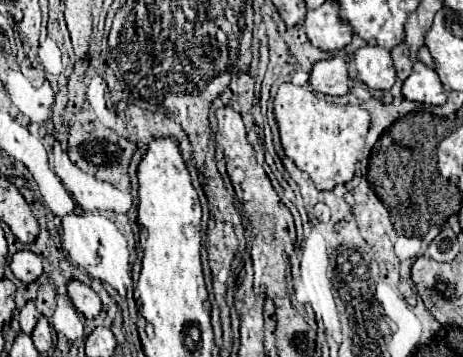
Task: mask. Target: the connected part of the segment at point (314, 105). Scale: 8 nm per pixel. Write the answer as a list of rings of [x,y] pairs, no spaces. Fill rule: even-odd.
[[[283,83],[275,95],[275,119],[279,125],[281,145],[283,145],[285,155],[313,179],[317,189],[329,191],[335,185],[347,183],[353,179],[357,157],[365,145],[365,135],[371,123],[371,115],[361,105],[335,105],[335,103],[325,101],[323,95],[311,91],[309,87],[297,87],[293,83]]]

